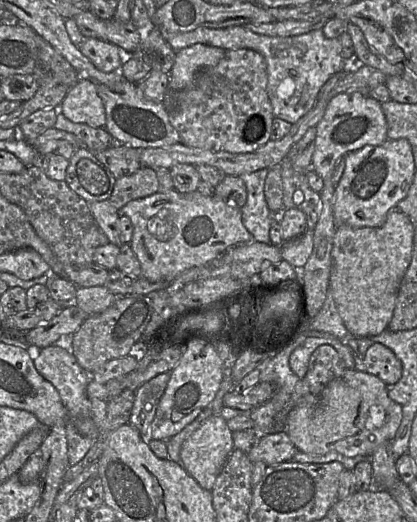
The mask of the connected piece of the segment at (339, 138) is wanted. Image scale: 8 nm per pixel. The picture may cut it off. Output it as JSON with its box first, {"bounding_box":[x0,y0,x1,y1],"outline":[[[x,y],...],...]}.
{"bounding_box":[307,92,387,179],"outline":[[[358,92],[338,94],[330,99],[323,118],[316,125],[315,149],[307,171],[314,170],[322,179],[329,179],[340,158],[366,145],[381,145],[387,139],[387,122],[380,102]]]}

